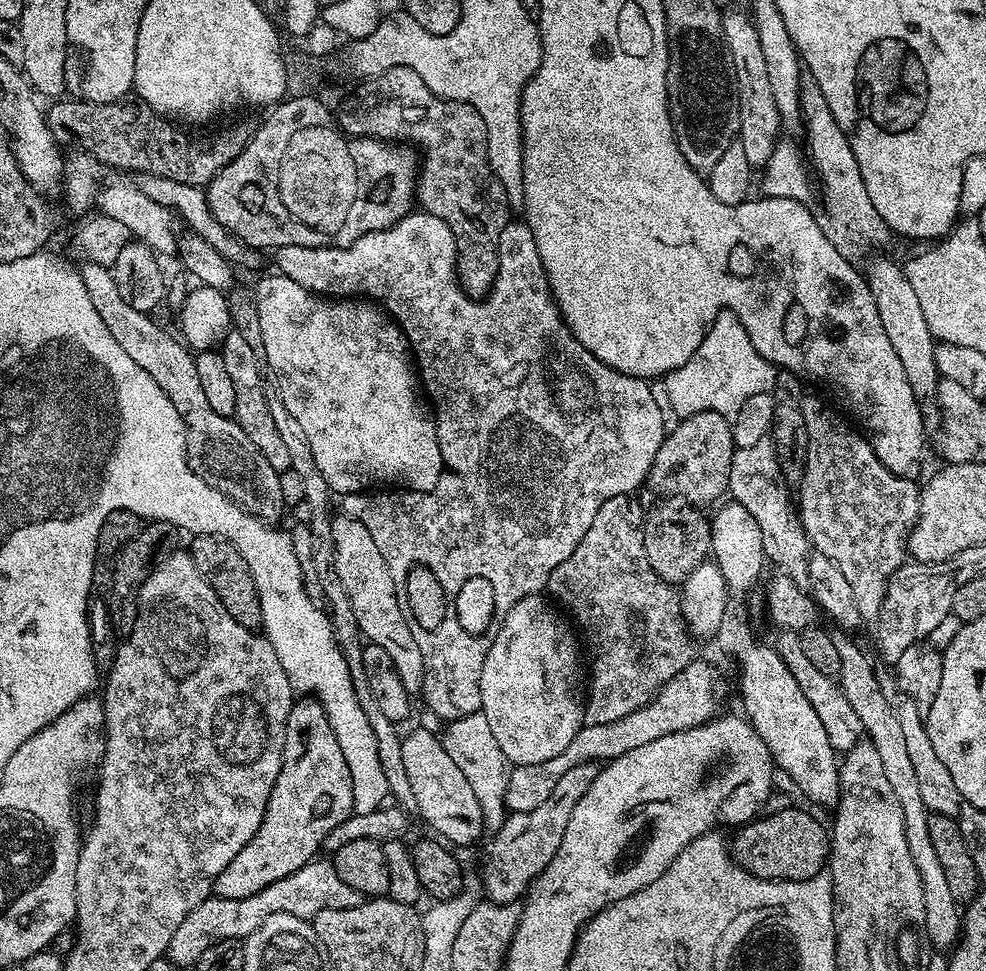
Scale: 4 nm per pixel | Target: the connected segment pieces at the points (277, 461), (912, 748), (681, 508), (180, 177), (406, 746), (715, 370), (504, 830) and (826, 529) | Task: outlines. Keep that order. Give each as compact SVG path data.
M233 330L229 332L218 350L222 354L222 362L226 362L226 371L230 373L230 378L234 382L236 424L242 426L246 438L250 438L250 442L254 442L254 446L258 446L258 454L262 454L262 458L266 458L266 462L270 462L270 466L274 466L276 472L287 473L291 466L289 451L282 442L277 427L274 426L266 394L263 393L263 380L258 375L258 366L261 362L256 359L253 347L246 342L245 338L242 338L242 334Z
M891 671L879 673L878 686L882 690L882 694L886 694L886 702L890 702L890 710L894 710L898 723L902 725L906 751L914 766L914 775L918 778L922 802L926 802L931 815L959 817L962 803L960 791L958 786L954 786L954 778L951 776L950 770L946 770L946 766L938 759L938 753L934 751L933 744L930 743L930 734L925 717L914 706L912 699L897 686L895 675Z
M668 498L665 501L665 504L658 505L649 516L647 513L643 521L646 558L654 574L661 576L668 584L680 586L699 564L709 559L712 525L709 517L700 513L703 511L697 505L679 498Z
M83 98L68 99L57 99L53 103L56 105L50 110L47 109L48 129L53 134L60 134L60 131L65 128L80 143L79 147L89 156L99 160L101 165L110 164L114 168L126 168L136 172L135 174L148 173L162 178L174 178L174 182L183 184L207 186L226 165L234 162L234 158L238 158L238 154L244 151L250 139L247 131L244 133L240 128L228 128L225 132L216 132L213 136L200 136L195 140L190 133L179 132L176 129L179 127L171 119L161 116L146 101L139 98L125 98L105 104L89 104Z
M419 726L413 728L413 732L402 739L401 758L414 790L415 811L420 812L421 818L437 832L433 833L449 845L474 843L480 832L485 831L485 826L484 815L478 806L478 798L474 798L474 790L470 790L470 782L466 782L462 770L454 766L454 758L446 754L443 739L437 733Z
M727 310L716 315L716 323L706 334L702 346L698 346L698 350L694 350L694 355L696 355L696 360L690 358L690 362L686 362L686 366L674 369L662 380L666 386L666 398L670 398L672 412L678 418L703 412L717 412L731 418L736 415L742 402L746 402L748 392L755 394L771 392L776 381L777 369L766 358L762 358L758 354L748 329L745 328L741 320L738 320L732 312Z
M595 763L579 764L562 778L558 778L558 786L550 790L550 798L534 806L534 810L514 812L504 817L501 828L495 829L492 845L488 848L488 861L484 864L484 880L482 876L482 892L493 904L514 904L527 893L529 884L558 854L558 846L562 846L562 834L566 834L566 825L574 814L574 806L578 806L578 798L586 794L590 782L594 782L598 768Z
M812 394L805 395L802 402L802 418L806 418L808 453L804 477L798 486L800 526L808 536L809 545L815 551L826 554L826 558L830 558L830 562L834 562L834 566L842 570L842 578L846 578L846 582L850 582L850 590L854 590L854 602L864 600L864 604L872 604L872 608L879 611L888 580L906 563L908 534L920 516L920 488L915 484L915 479L898 476L886 470L886 466L878 462L871 443L835 407L833 408L827 408Z

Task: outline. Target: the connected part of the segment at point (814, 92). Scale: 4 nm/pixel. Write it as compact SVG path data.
M811 82L805 83L801 87L800 110L803 127L805 129L808 127L808 152L817 158L816 164L819 170L826 171L824 178L830 184L828 188L828 212L832 215L833 222L848 224L850 231L861 232L862 235L869 236L876 244L886 243L888 236L890 237L890 229L886 226L886 222L882 222L878 210L874 210L874 206L870 202L870 194L866 194L866 182L862 182L858 162L854 162L854 150L850 150L850 142L846 142L846 134L842 134L838 122L834 122L834 114L830 114L830 106L826 106L826 98L822 98L816 85Z

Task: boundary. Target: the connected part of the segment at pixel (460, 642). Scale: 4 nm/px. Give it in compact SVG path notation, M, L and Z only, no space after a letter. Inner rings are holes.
M413 210L396 224L388 224L385 232L368 232L351 241L348 247L338 248L325 246L311 248L310 246L286 246L275 249L276 264L279 275L298 282L307 292L315 292L325 298L367 298L375 302L395 323L404 334L409 349L414 357L415 367L418 369L419 379L422 381L423 391L427 399L434 405L436 417L436 433L438 446L442 450L445 470L438 478L438 486L429 492L413 492L411 490L376 490L369 494L367 491L349 492L343 497L343 515L356 519L366 526L379 553L389 564L390 575L393 580L400 580L402 570L432 570L438 588L442 590L442 604L444 614L438 626L434 628L410 628L422 630L414 633L414 642L418 642L418 650L424 655L424 687L422 697L427 711L440 716L441 721L451 722L468 714L480 711L480 679L482 678L482 662L486 662L486 654L496 637L493 632L454 632L454 598L460 586L456 568L466 568L466 564L486 564L484 568L508 568L514 564L514 582L516 594L522 598L539 593L547 585L550 574L570 554L574 554L574 546L582 542L582 534L590 530L590 522L594 522L594 514L606 501L615 496L635 493L639 484L647 481L652 470L652 463L664 441L666 430L662 426L662 410L658 410L656 395L652 393L652 384L639 376L627 376L610 366L606 366L590 350L572 336L566 322L560 317L560 311L552 298L552 286L546 278L546 270L542 266L542 258L538 258L538 246L534 242L534 234L523 222L509 222L502 230L502 238L498 242L498 274L492 284L492 291L479 300L469 298L460 290L460 282L456 278L456 239L446 226L442 218L434 218L434 214L423 210ZM424 548L442 548L442 562L424 562L420 556Z

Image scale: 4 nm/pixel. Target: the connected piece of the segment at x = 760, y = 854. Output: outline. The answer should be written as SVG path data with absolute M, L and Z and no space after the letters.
M784 808L763 816L735 829L730 851L736 865L759 880L808 880L825 871L830 860L830 832L825 825L823 828L800 808Z

